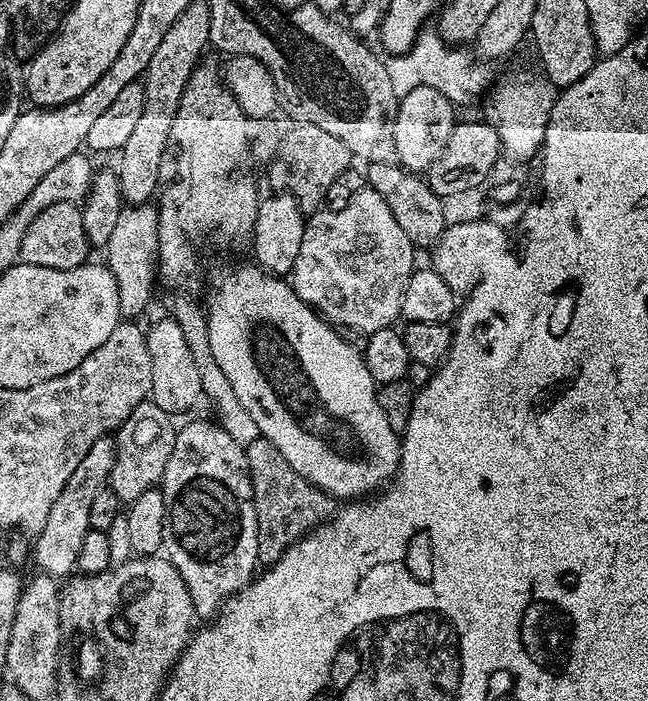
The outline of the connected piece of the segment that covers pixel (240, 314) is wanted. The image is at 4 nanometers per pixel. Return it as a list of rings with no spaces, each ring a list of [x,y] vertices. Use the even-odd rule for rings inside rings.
[[[252,262],[236,269],[220,268],[212,276],[212,293],[208,296],[208,304],[206,303],[206,315],[214,359],[218,362],[219,368],[226,373],[230,386],[234,386],[234,394],[238,394],[238,402],[242,402],[242,406],[246,406],[246,414],[254,418],[261,437],[276,447],[278,454],[282,454],[282,458],[290,462],[295,472],[302,474],[302,478],[306,478],[327,496],[340,502],[351,502],[369,494],[379,493],[386,482],[395,477],[400,469],[400,436],[392,429],[390,422],[386,422],[386,414],[382,414],[382,406],[378,406],[376,397],[378,385],[374,378],[370,378],[370,370],[366,370],[363,351],[355,348],[350,342],[343,341],[329,321],[309,304],[302,302],[302,298],[298,298],[298,294],[287,279],[271,275]]]

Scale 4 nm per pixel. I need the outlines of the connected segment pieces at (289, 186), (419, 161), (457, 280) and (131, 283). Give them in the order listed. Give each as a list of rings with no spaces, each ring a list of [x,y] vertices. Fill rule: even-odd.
[[[293,123],[291,127],[281,138],[276,157],[268,168],[268,184],[272,187],[269,189],[293,196],[302,211],[311,214],[327,201],[330,186],[334,186],[338,174],[353,167],[354,157],[350,150],[346,150],[346,142],[342,142],[342,138],[334,138],[334,134],[327,130],[298,123]]]
[[[418,86],[418,90],[410,90],[410,94],[399,97],[394,122],[394,142],[396,159],[401,168],[415,174],[424,174],[434,166],[434,162],[438,162],[457,126],[456,112],[454,105],[430,86]]]
[[[487,218],[464,220],[461,224],[449,223],[431,249],[430,267],[439,274],[442,282],[457,294],[467,294],[475,288],[485,272],[504,255],[510,244],[509,233],[502,226],[494,226]]]
[[[155,203],[137,204],[135,206],[125,206],[118,214],[118,222],[114,226],[114,234],[110,234],[110,242],[106,246],[108,260],[107,268],[114,274],[114,282],[118,282],[118,306],[121,317],[140,318],[148,308],[148,303],[152,300],[152,272],[154,276],[154,261],[158,253],[158,208]]]

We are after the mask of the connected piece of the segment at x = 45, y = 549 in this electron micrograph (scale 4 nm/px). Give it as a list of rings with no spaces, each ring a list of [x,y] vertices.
[[[111,435],[98,438],[90,450],[86,450],[86,458],[78,462],[74,474],[62,486],[62,494],[54,501],[50,515],[46,517],[46,526],[35,537],[36,564],[41,573],[53,578],[67,577],[76,568],[78,550],[82,550],[82,542],[90,531],[90,506],[94,506],[94,498],[105,491],[112,475],[112,467],[116,465],[116,441]]]

